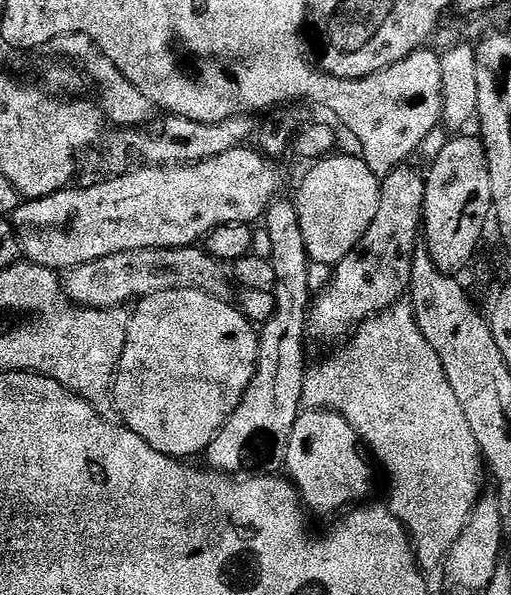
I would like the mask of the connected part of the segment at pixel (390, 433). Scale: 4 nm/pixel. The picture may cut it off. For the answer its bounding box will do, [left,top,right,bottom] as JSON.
[301,301,484,569]

